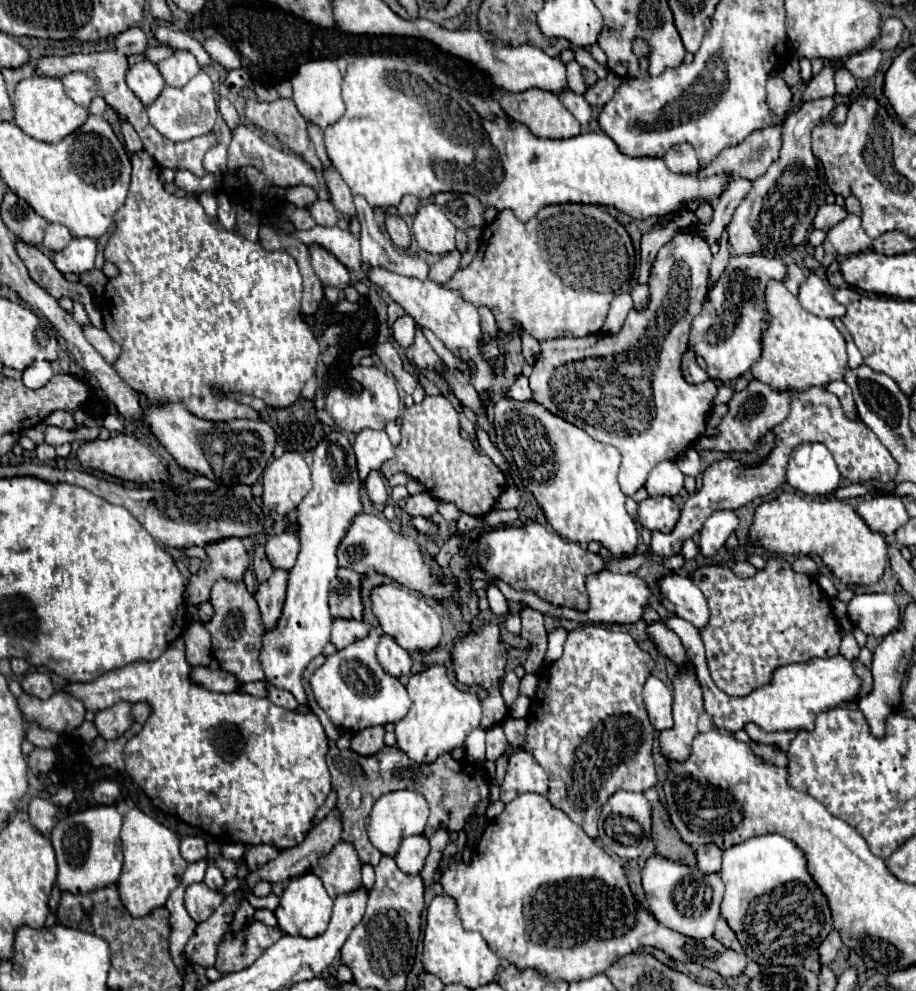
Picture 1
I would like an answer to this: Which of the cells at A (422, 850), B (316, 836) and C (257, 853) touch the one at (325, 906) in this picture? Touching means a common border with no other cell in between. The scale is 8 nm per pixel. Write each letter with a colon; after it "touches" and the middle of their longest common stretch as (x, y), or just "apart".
A: apart
B: touches (302, 875)
C: apart

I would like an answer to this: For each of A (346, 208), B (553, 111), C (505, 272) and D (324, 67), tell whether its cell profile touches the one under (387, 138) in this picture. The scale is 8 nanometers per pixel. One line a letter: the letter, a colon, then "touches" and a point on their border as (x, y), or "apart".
A: touches (342, 178)
B: touches (537, 135)
C: touches (544, 207)
D: touches (344, 104)

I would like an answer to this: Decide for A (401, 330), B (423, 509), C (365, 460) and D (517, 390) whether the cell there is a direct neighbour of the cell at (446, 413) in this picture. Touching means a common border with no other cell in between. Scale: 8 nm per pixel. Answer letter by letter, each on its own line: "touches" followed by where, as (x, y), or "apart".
A: apart
B: touches (431, 496)
C: touches (387, 459)
D: apart

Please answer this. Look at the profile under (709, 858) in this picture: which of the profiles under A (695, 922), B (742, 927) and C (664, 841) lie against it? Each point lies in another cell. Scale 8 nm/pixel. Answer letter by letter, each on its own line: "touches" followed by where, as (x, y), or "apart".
A: touches (704, 872)
B: touches (721, 861)
C: touches (694, 857)

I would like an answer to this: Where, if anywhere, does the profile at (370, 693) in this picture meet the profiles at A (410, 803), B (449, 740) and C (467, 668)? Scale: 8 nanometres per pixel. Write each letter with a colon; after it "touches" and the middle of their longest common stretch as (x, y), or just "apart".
A: apart
B: touches (409, 707)
C: apart

